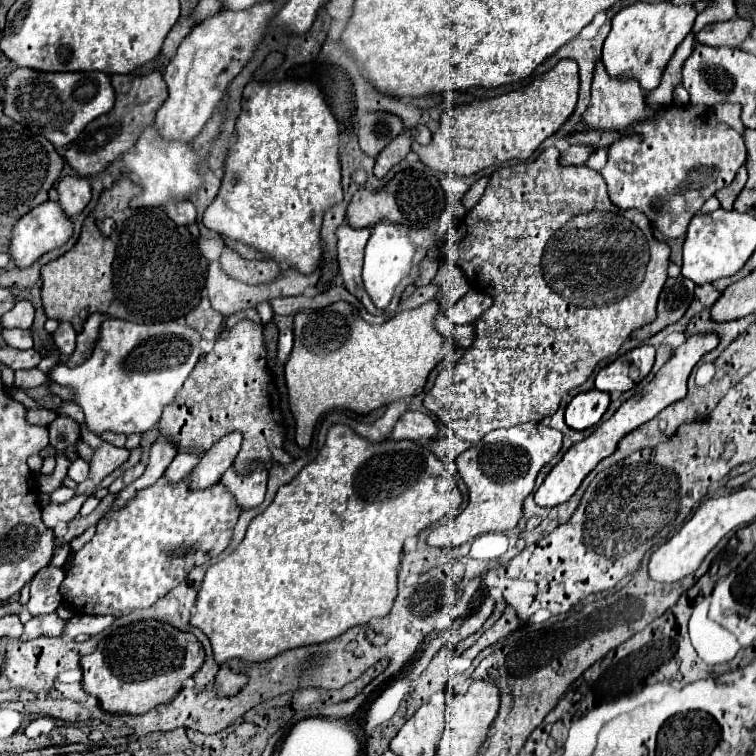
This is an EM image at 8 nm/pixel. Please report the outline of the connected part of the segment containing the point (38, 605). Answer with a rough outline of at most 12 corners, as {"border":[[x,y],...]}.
{"border":[[52,565],[32,579],[32,615],[54,613],[62,603],[58,591],[64,569]]}

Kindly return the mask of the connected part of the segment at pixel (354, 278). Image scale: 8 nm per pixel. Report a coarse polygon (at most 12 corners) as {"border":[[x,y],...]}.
{"border":[[338,227],[344,287],[368,313],[380,315],[362,287],[362,259],[370,229]]}

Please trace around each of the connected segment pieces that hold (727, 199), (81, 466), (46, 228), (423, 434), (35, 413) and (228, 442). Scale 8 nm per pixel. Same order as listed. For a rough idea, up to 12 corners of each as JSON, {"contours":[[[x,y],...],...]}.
{"contours":[[[738,171],[734,183],[716,193],[720,207],[732,211],[732,203],[742,191],[748,175]],[[76,459],[68,477],[76,483],[82,483],[88,477],[88,463]],[[56,201],[26,213],[8,253],[18,269],[62,247],[72,223]],[[406,411],[392,439],[432,439],[438,425],[430,415]],[[28,409],[26,417],[32,425],[48,427],[56,413],[48,409]],[[228,433],[188,475],[190,489],[218,483],[242,445]]]}

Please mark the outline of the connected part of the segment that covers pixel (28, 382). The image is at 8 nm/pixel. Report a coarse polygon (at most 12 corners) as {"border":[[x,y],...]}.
{"border":[[40,369],[18,371],[14,385],[22,389],[48,381]]}

